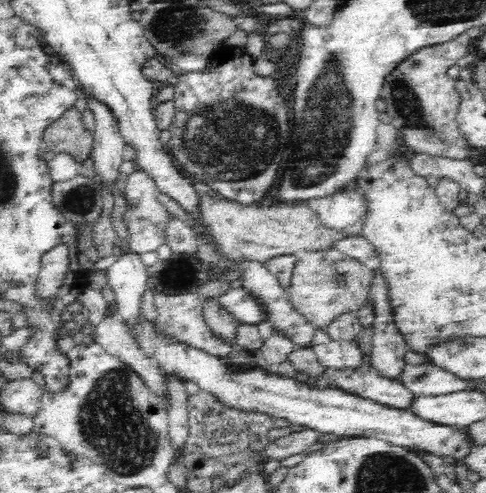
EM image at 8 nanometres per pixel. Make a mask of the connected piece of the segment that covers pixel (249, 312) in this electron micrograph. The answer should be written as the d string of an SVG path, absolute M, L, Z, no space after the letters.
M231 288L217 297L217 301L228 314L234 316L241 324L257 325L264 322L264 308L242 288Z

